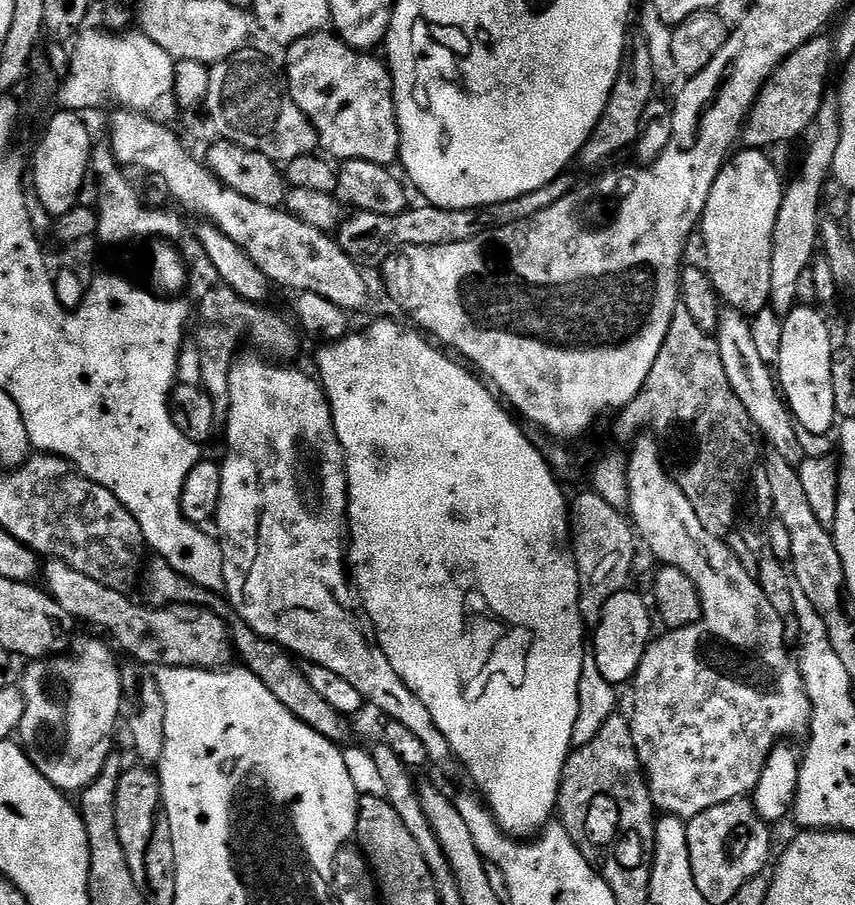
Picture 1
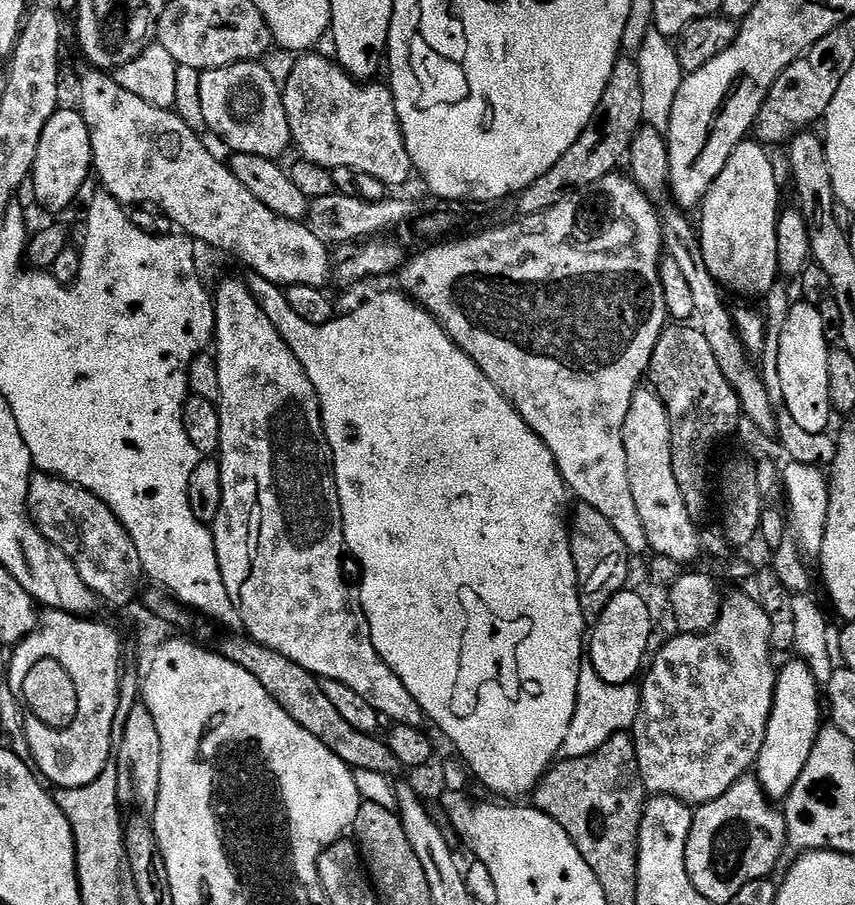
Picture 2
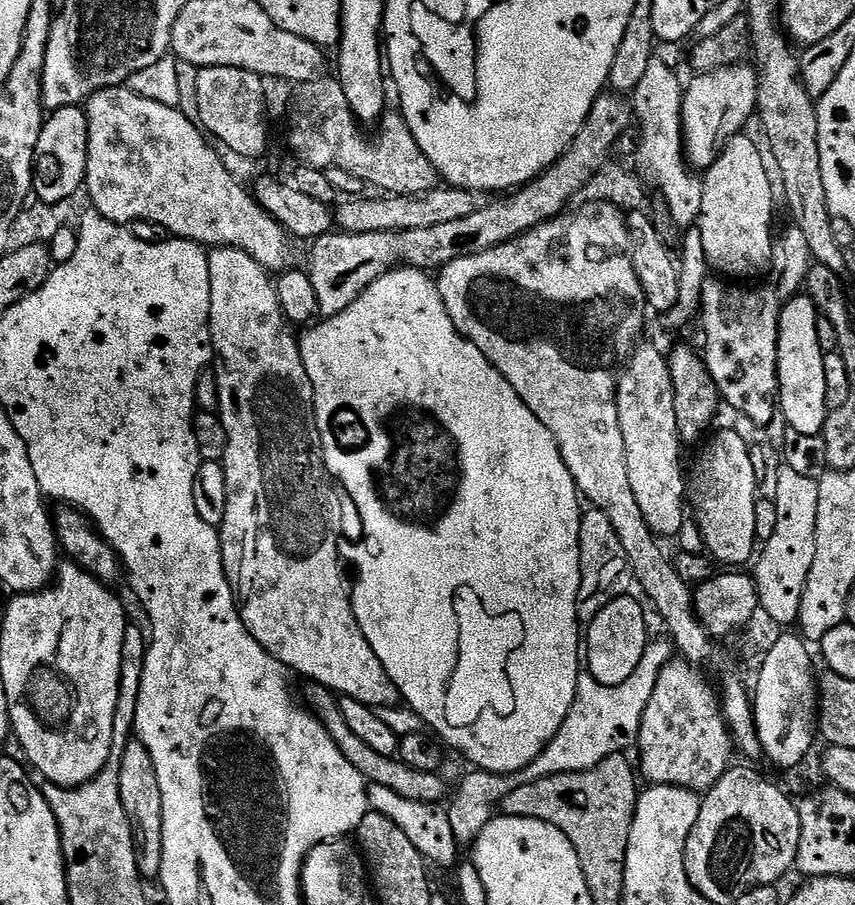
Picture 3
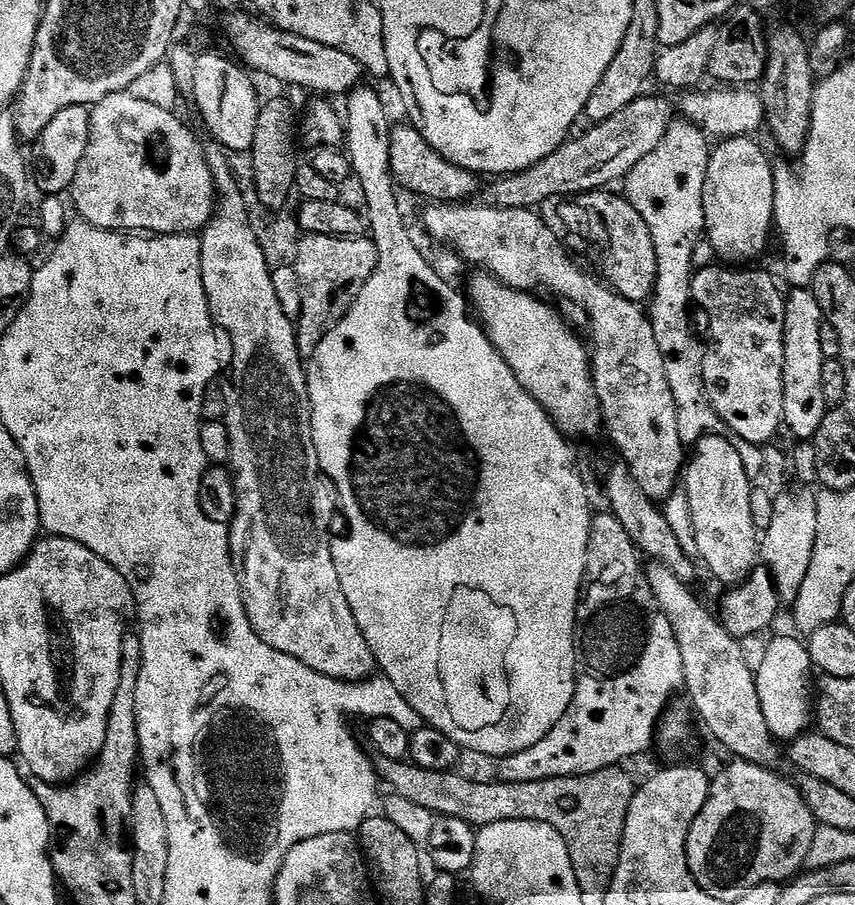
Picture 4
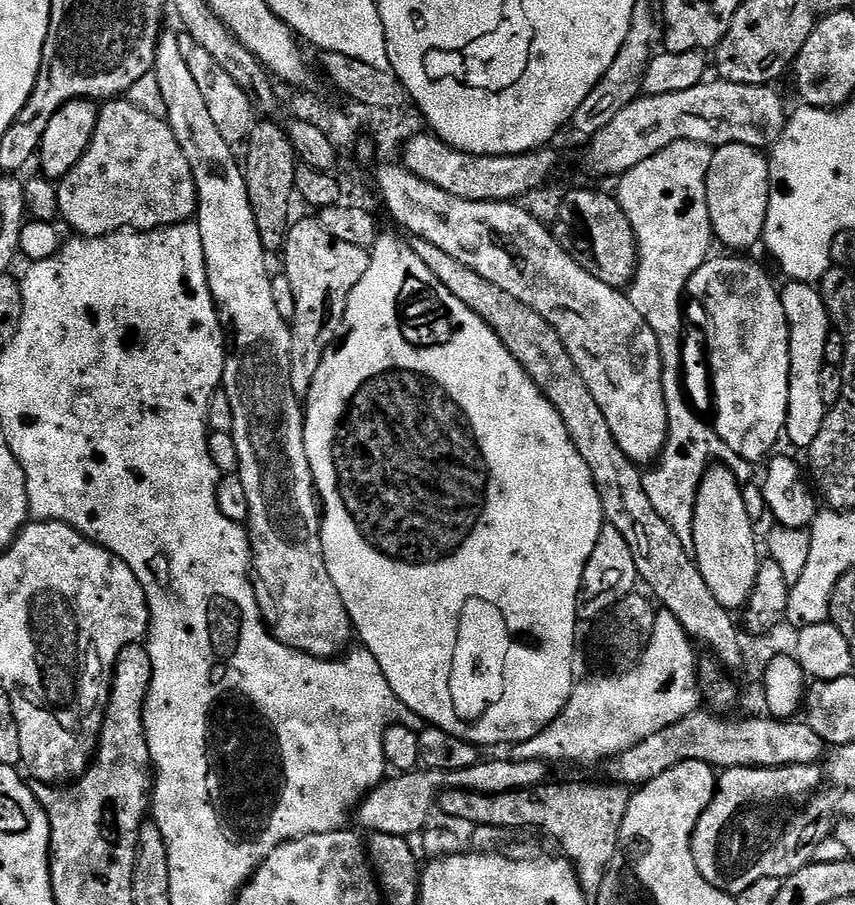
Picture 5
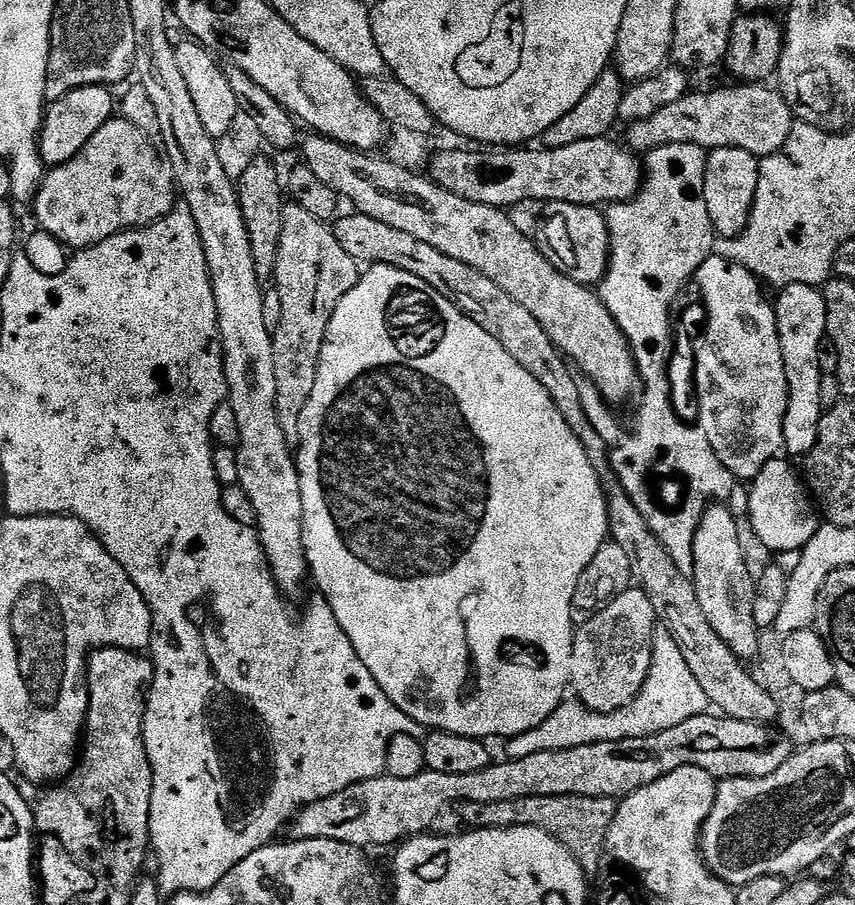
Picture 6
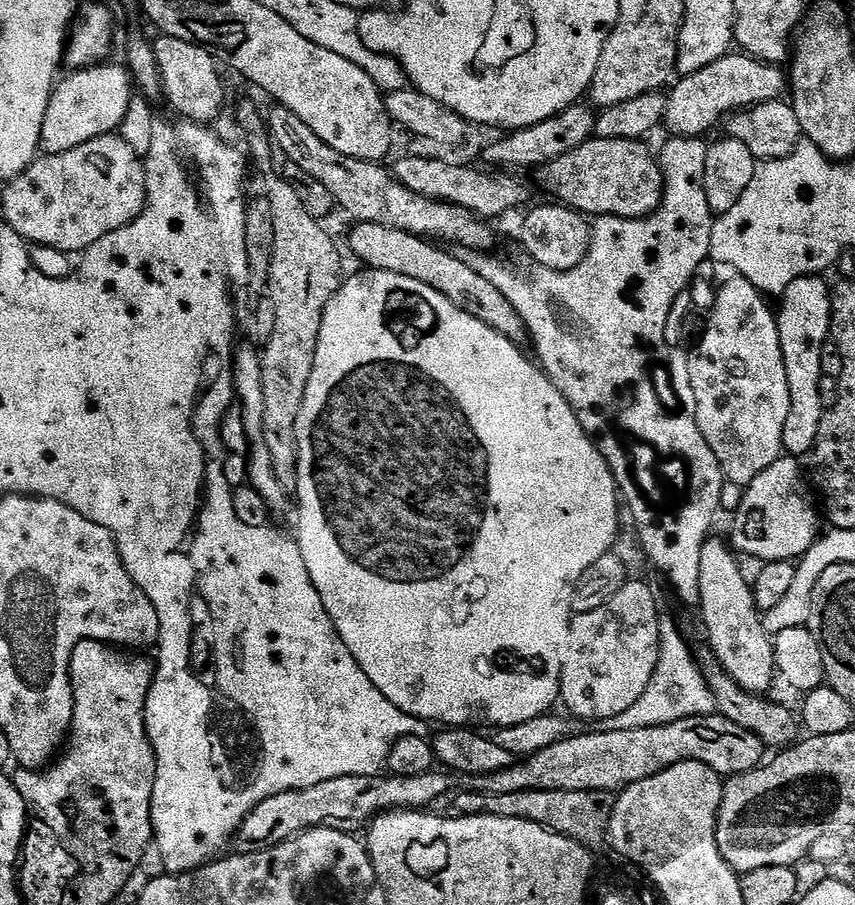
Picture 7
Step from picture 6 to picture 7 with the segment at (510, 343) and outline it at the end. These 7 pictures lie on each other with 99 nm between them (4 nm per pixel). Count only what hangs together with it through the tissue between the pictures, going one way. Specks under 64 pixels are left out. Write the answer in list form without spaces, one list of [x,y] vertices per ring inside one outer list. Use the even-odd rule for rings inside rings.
[[[357,223],[356,229],[348,236],[348,248],[361,260],[365,269],[373,272],[389,272],[390,274],[402,274],[406,278],[414,278],[450,298],[458,310],[466,310],[474,318],[486,322],[498,334],[502,334],[513,344],[520,346],[528,340],[528,330],[524,327],[522,318],[502,294],[498,294],[495,286],[490,286],[478,270],[474,270],[467,259],[459,260],[446,252],[445,247],[439,246],[431,239],[423,236],[415,236],[402,230],[394,230],[390,226],[378,226],[377,224]],[[701,646],[699,649],[697,647],[694,653],[696,663],[699,664],[701,673],[705,676],[706,684],[713,692],[714,702],[716,703],[715,711],[719,715],[746,730],[750,730],[750,734],[760,737],[765,745],[772,747],[773,744],[776,750],[797,743],[802,728],[798,723],[797,713],[793,709],[782,704],[776,704],[772,699],[765,698],[755,692],[748,692],[742,686],[738,686],[738,682],[734,682],[734,678],[730,678],[728,672],[720,665],[711,648]]]

